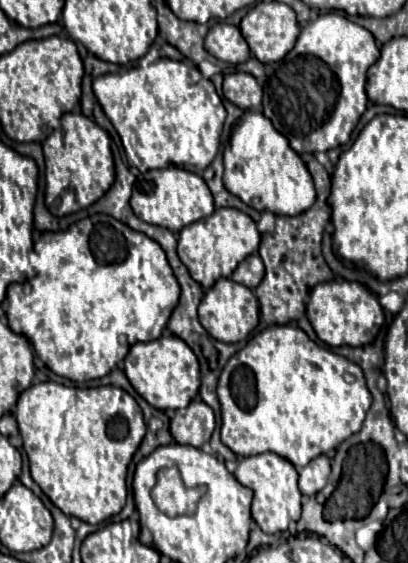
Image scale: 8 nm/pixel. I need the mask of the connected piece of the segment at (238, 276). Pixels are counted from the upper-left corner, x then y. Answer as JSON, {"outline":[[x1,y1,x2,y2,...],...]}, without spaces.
{"outline":[[250,254,246,260,242,260,242,264,238,264,238,268,232,274,234,282,244,284,250,290,254,290,262,278,264,278,264,264,258,254]]}

